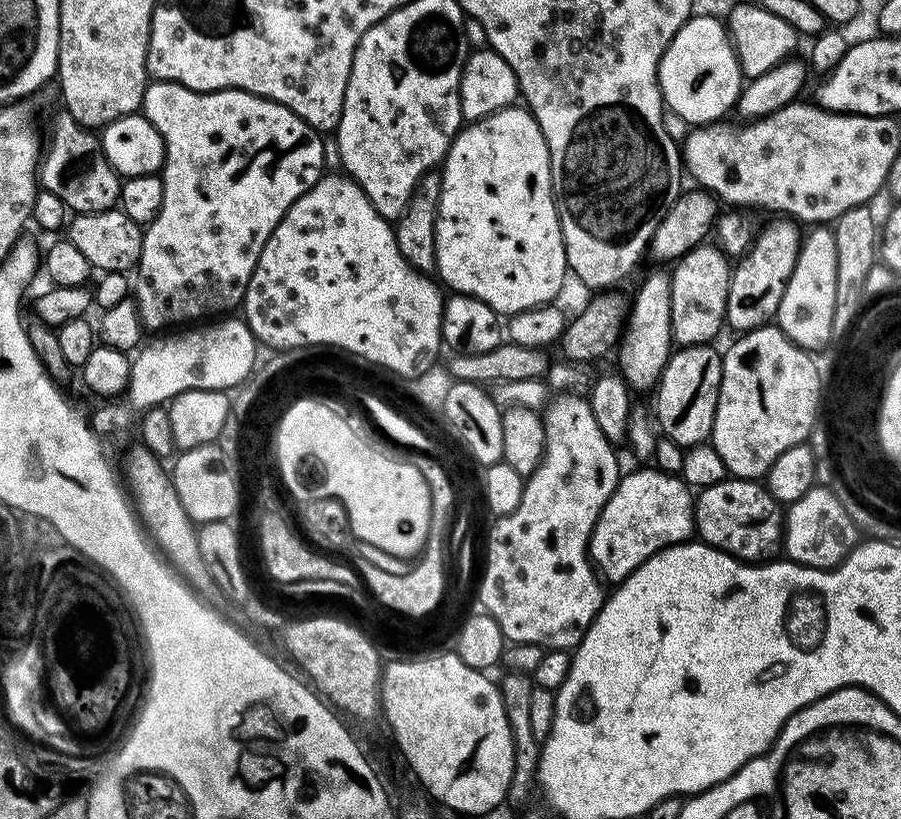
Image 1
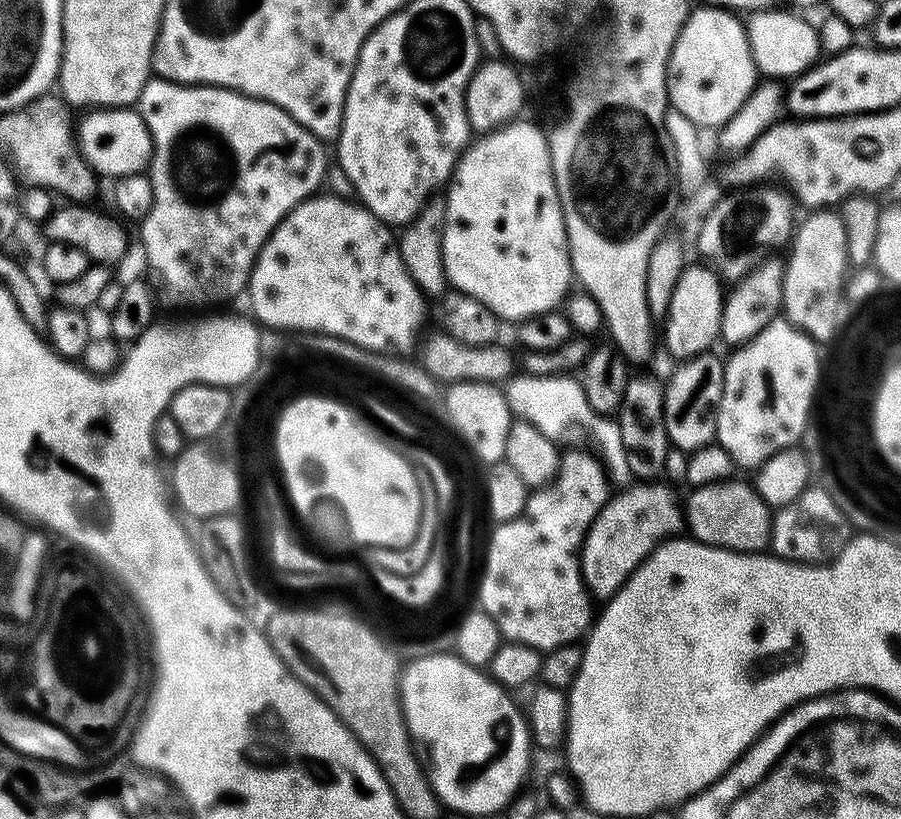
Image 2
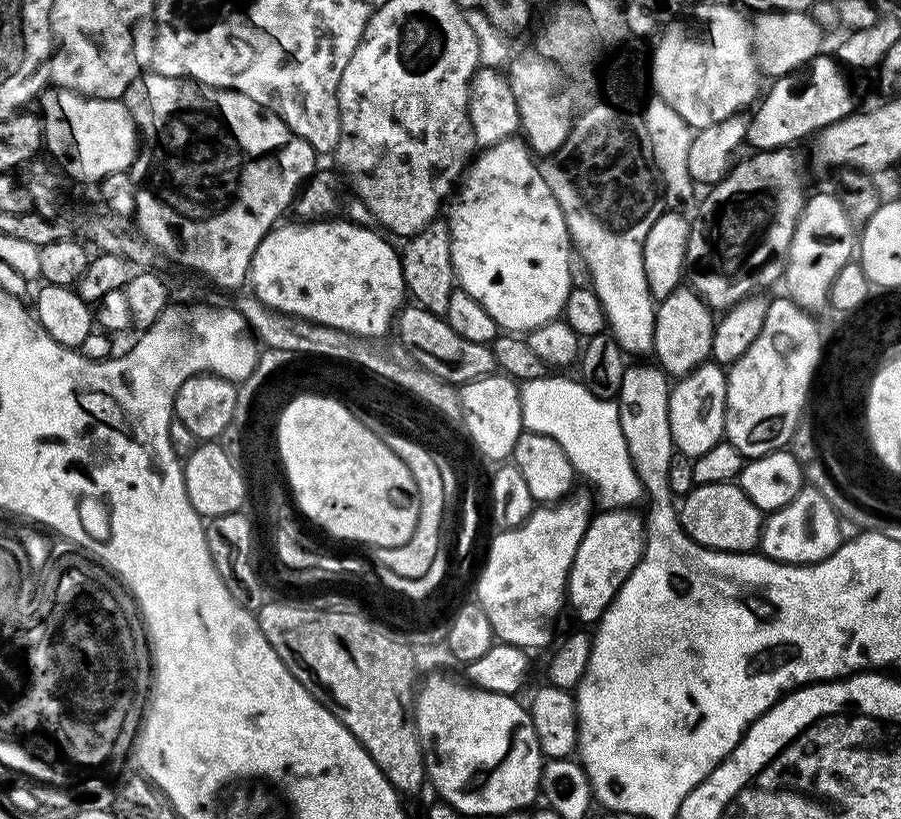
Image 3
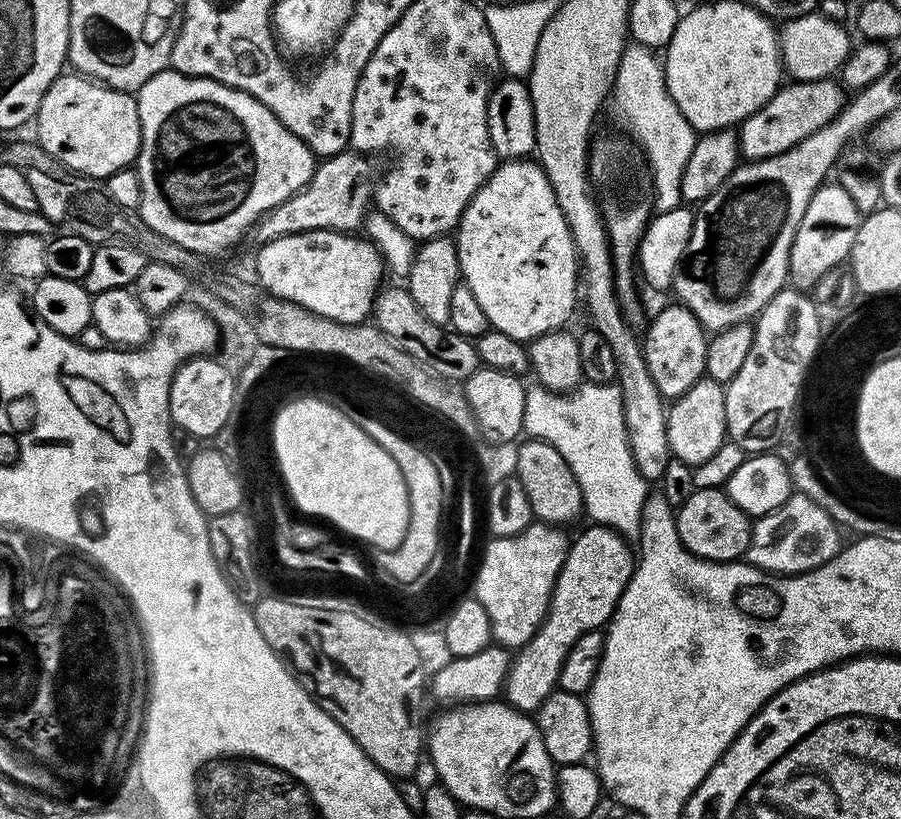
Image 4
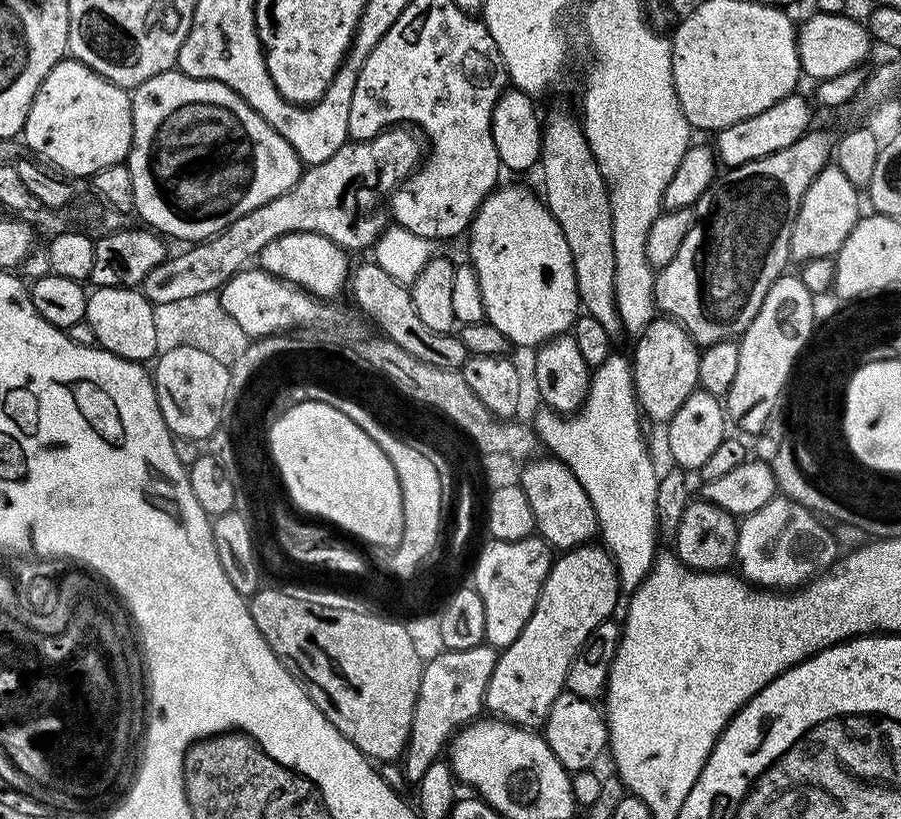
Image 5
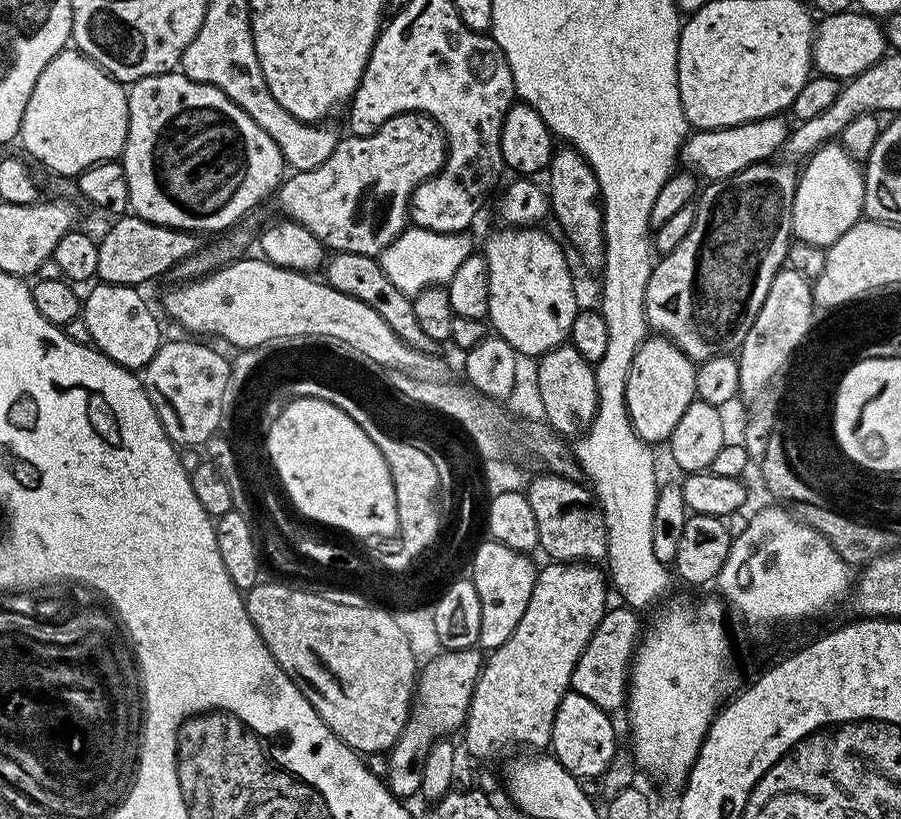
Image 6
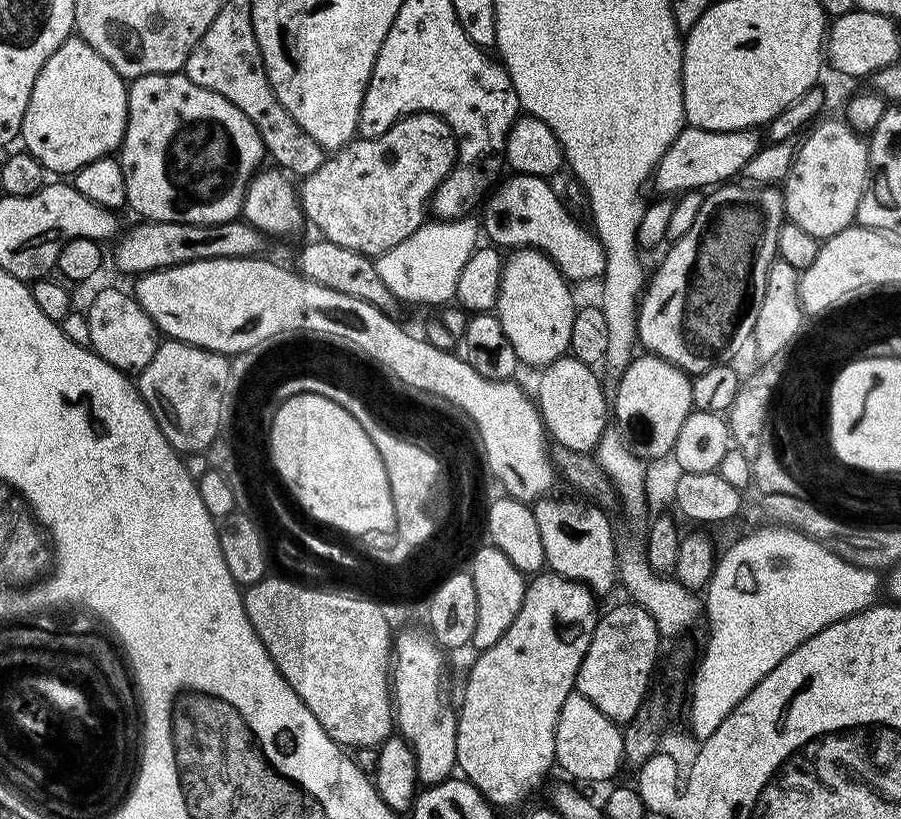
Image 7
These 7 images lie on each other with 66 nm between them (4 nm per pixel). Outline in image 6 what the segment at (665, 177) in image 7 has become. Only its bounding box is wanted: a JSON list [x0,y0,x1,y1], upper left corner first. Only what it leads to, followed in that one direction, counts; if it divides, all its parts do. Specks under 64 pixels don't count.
[682,115,790,182]

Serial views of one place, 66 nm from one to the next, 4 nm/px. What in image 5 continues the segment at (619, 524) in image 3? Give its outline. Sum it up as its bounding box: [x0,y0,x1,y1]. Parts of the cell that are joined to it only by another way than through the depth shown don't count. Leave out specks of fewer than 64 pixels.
[483,542,622,730]

